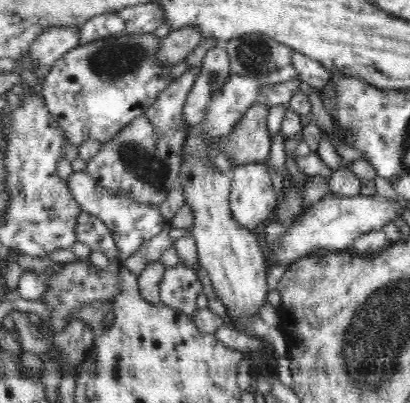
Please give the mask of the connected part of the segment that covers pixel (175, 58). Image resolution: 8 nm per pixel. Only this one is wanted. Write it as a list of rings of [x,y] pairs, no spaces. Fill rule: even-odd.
[[[194,27],[174,29],[161,40],[157,59],[161,64],[178,64],[186,59],[202,39],[202,31]]]

